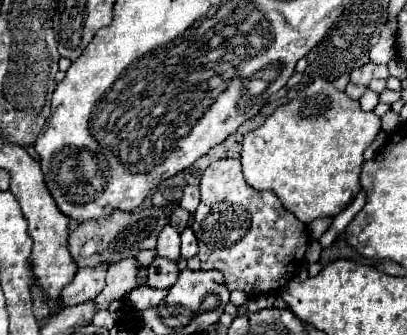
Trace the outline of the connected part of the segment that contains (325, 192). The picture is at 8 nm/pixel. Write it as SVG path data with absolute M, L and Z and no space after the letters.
M316 79L300 95L280 105L258 129L244 135L242 141L242 171L250 187L264 191L272 189L282 205L292 211L302 223L310 225L316 217L334 217L342 213L360 191L360 169L364 163L364 149L380 131L380 117L360 109L346 91L338 91L328 79Z

